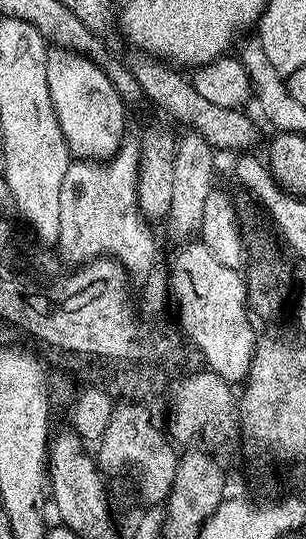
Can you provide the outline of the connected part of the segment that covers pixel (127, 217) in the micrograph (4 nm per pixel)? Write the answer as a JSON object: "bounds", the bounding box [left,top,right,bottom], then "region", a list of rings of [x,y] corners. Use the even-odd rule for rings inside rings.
{"bounds":[56,142,158,281],"region":[[[122,142],[121,148],[108,161],[90,161],[81,157],[70,162],[59,192],[59,237],[56,246],[61,247],[62,257],[70,259],[70,264],[73,265],[102,257],[118,259],[134,280],[141,281],[158,266],[157,239],[137,204],[137,174],[141,148],[136,142],[129,142]]]}

